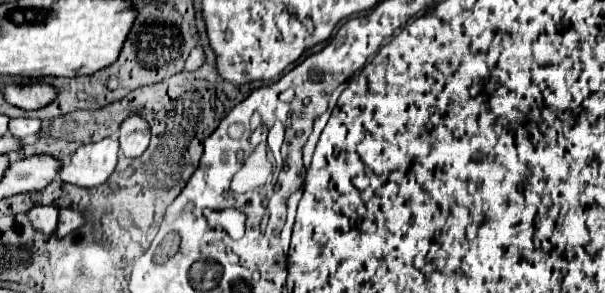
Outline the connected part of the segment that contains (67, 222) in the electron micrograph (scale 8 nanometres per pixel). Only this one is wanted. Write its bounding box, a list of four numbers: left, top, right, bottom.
[56,210,86,236]

